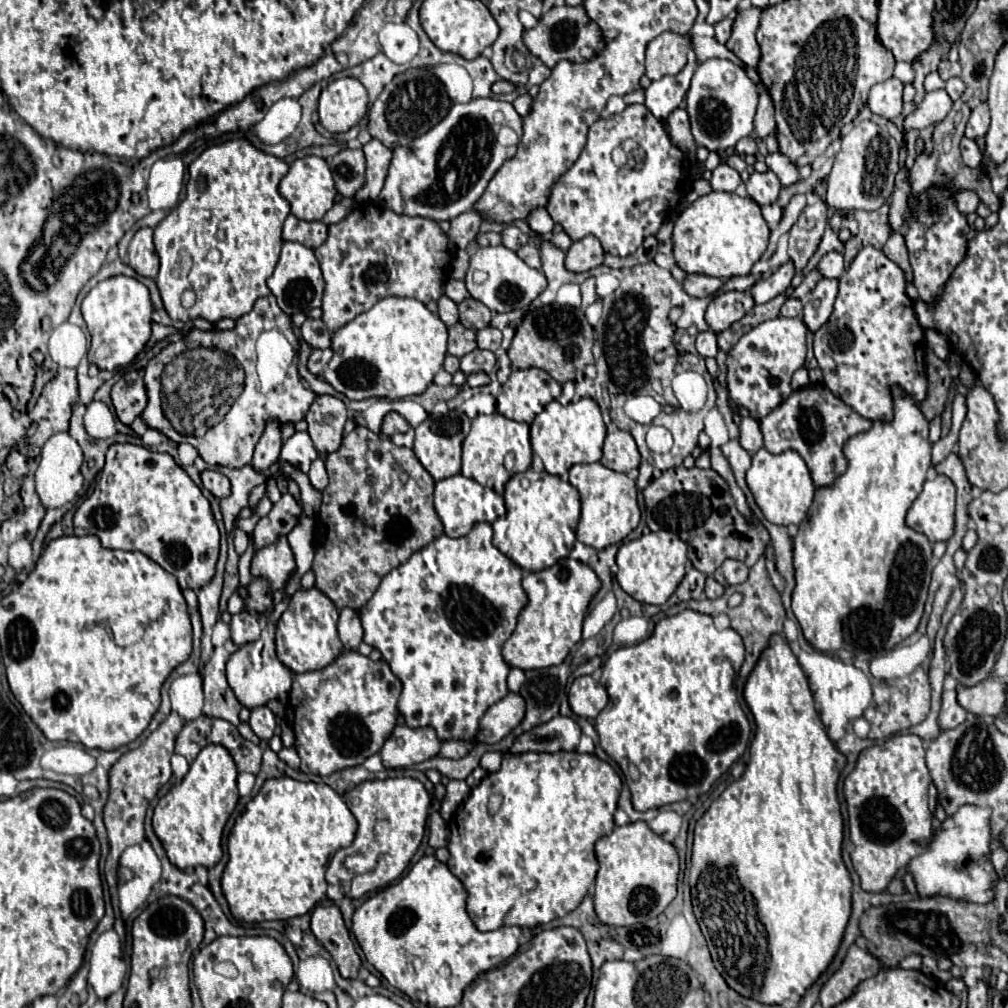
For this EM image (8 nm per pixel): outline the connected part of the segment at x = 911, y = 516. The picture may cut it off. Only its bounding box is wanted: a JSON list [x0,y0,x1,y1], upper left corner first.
[906,474,956,542]

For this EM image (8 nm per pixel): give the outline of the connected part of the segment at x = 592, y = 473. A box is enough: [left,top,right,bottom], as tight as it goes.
[570,462,640,550]

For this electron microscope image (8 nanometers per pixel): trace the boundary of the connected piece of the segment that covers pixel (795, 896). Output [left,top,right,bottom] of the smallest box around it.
[690,634,852,1004]

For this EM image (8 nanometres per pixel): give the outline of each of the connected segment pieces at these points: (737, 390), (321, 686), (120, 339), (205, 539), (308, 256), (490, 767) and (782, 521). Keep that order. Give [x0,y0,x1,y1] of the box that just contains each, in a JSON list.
[[726,318,806,420],[290,650,402,776],[82,276,154,370],[74,444,220,590],[268,242,324,314],[480,752,502,772],[746,448,816,526]]

